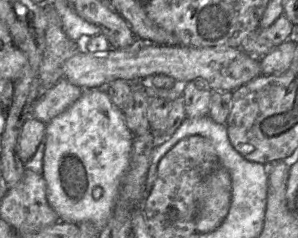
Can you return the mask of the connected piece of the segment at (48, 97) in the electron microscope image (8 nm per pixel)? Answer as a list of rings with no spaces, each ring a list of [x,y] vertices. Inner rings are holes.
[[[62,77],[35,101],[30,116],[47,124],[67,110],[83,94],[83,89]]]

